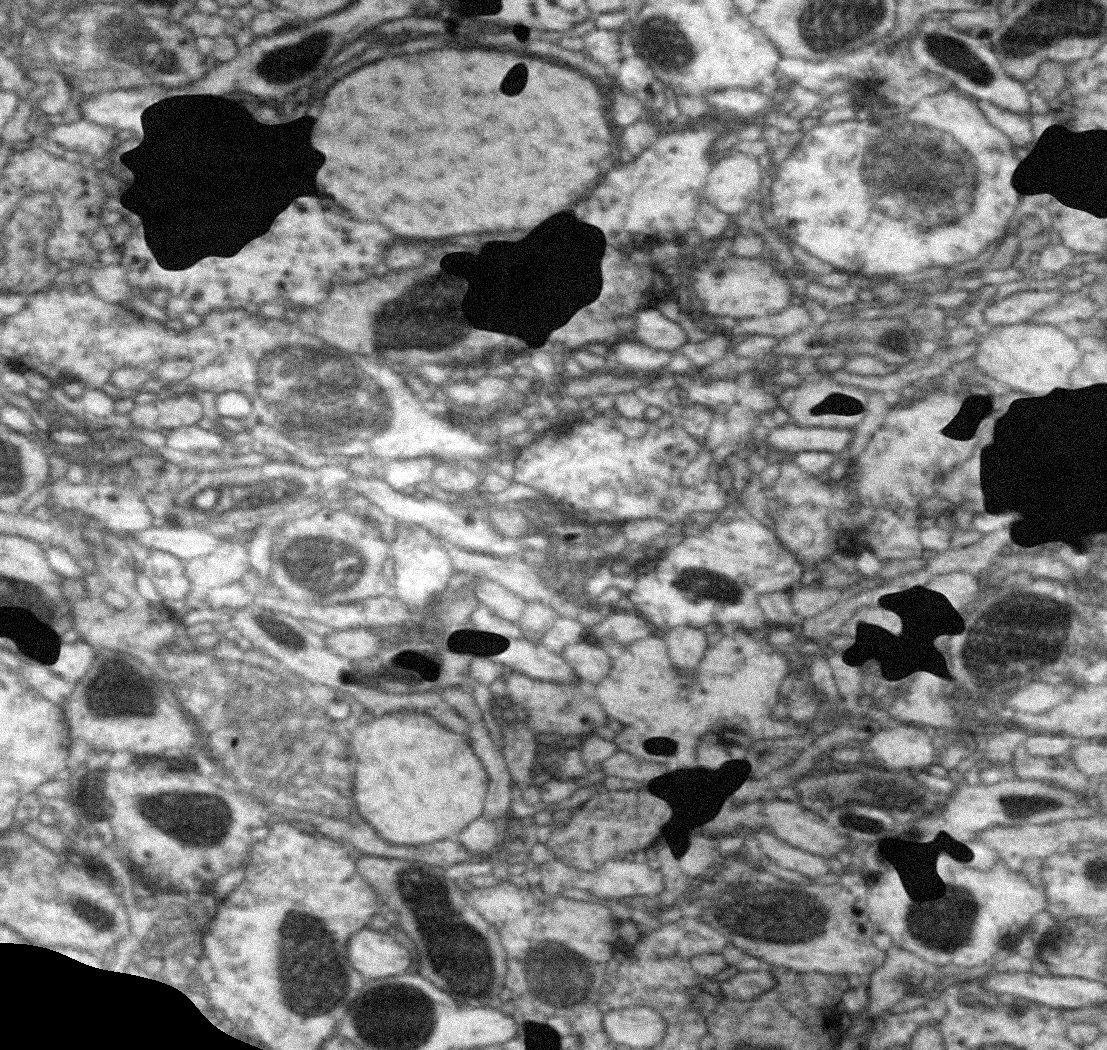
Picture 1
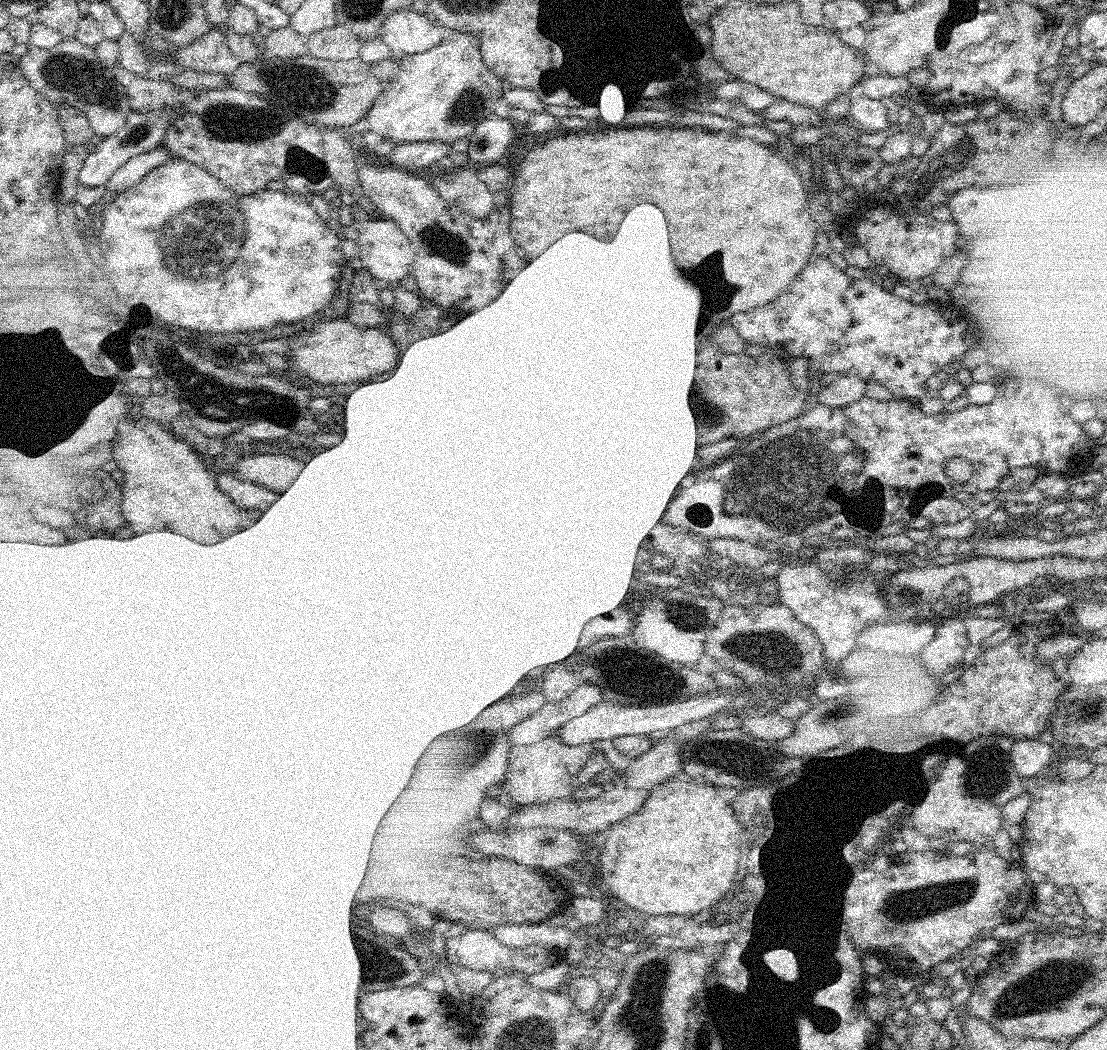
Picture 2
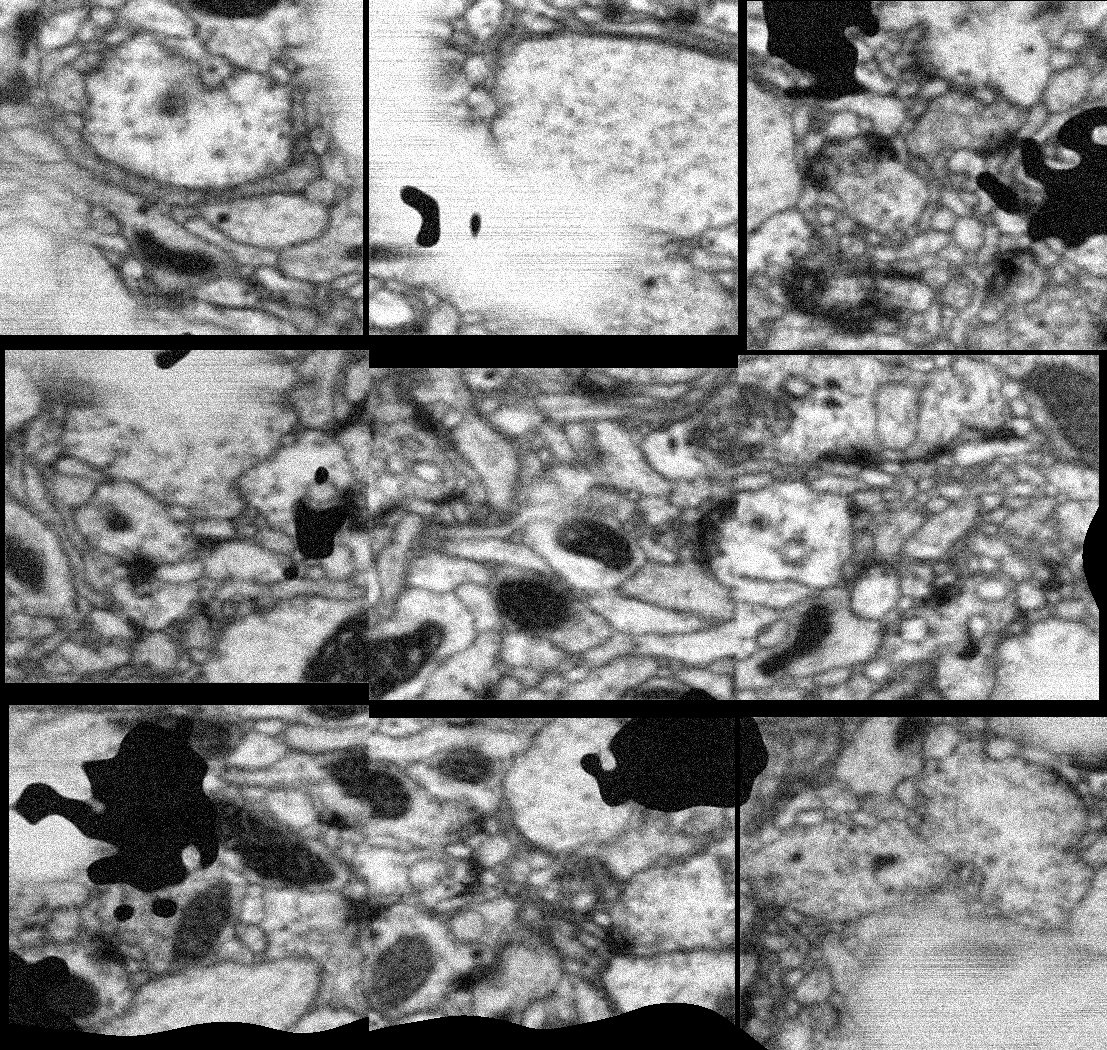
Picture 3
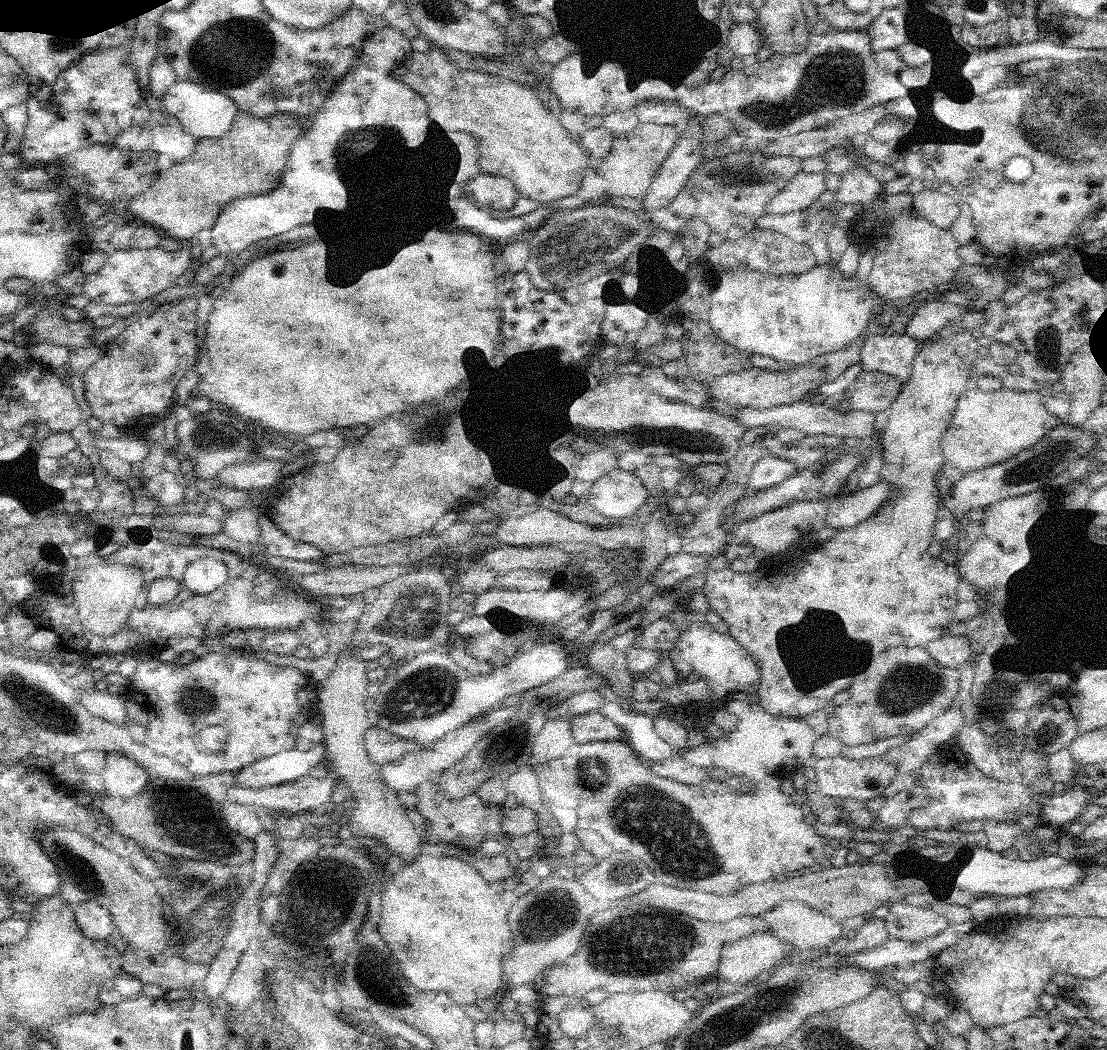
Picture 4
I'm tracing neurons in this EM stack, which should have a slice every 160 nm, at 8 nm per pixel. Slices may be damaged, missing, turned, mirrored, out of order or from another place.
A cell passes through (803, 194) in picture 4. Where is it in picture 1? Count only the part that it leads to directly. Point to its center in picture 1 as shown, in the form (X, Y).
(1017, 127)

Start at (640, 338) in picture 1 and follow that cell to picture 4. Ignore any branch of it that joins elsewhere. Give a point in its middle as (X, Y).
(619, 494)

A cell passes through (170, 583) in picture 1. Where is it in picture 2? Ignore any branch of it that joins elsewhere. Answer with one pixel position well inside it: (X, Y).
(951, 639)

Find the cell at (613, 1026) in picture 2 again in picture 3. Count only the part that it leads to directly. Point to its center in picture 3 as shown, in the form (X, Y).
(530, 970)

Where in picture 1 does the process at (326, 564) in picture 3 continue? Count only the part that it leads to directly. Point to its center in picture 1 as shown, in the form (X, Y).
(686, 644)

